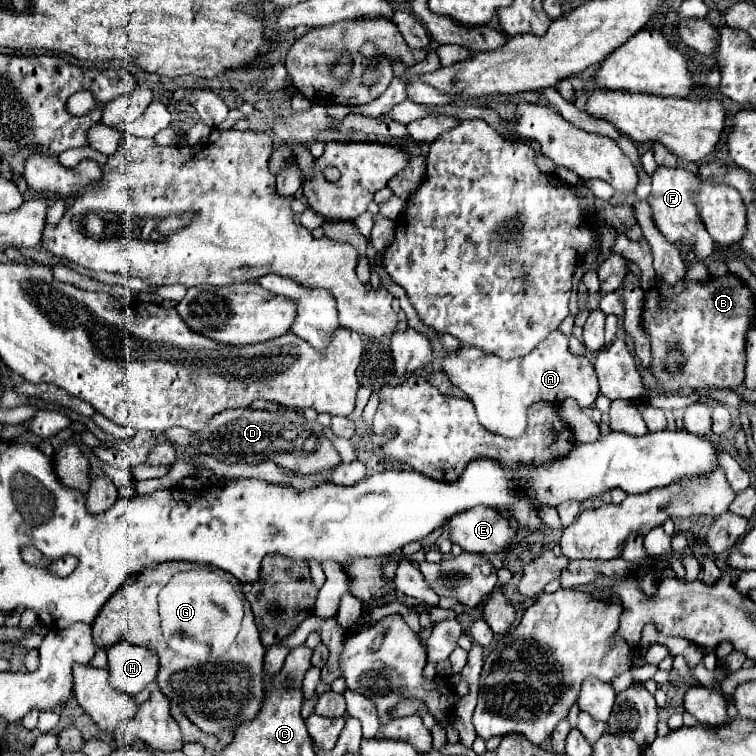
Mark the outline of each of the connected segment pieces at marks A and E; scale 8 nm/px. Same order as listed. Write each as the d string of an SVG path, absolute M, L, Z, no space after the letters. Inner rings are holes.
M561 330L551 332L551 336L547 336L529 354L513 360L491 356L479 348L459 348L445 356L443 370L447 372L449 380L475 404L477 418L483 428L505 438L519 438L525 434L527 412L535 402L561 404L563 400L573 398L581 408L587 408L599 396L597 376L591 360L587 356L573 354L569 350L567 336Z
M489 506L457 512L447 520L449 540L471 554L497 554L515 544L517 524Z

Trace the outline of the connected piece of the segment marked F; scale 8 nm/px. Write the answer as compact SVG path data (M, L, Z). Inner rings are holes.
M659 166L651 174L649 206L651 206L651 212L653 212L655 228L663 234L663 238L667 242L683 242L683 250L687 250L687 242L693 242L697 258L707 258L713 252L715 244L713 244L711 236L707 234L703 222L699 220L699 214L697 214L697 208L695 208L695 202L693 202L695 182L697 182L697 178L683 168L663 168L663 166Z

